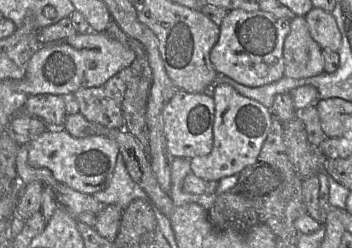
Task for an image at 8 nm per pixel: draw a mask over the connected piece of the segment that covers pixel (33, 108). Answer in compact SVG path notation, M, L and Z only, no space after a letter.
M30 95L26 101L24 112L41 119L49 128L63 128L67 111L61 95Z

